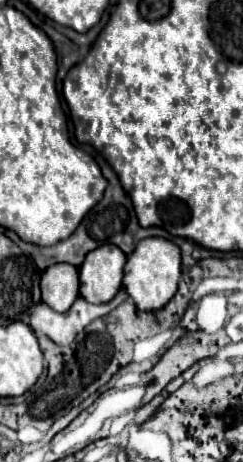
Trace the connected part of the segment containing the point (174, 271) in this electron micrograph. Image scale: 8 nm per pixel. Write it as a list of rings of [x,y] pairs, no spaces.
[[[149,237],[137,243],[135,251],[127,257],[123,287],[133,297],[139,311],[157,311],[169,303],[177,293],[177,283],[181,277],[181,253],[179,247],[161,237]]]

